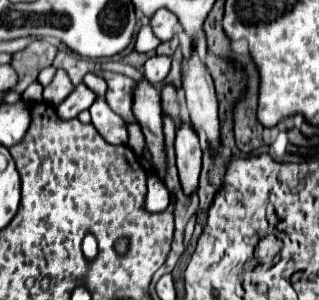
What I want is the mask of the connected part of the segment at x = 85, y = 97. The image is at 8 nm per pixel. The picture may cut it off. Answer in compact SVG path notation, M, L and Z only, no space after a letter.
M79 83L79 85L71 91L71 95L57 107L57 115L59 115L61 119L75 119L81 111L89 109L93 101L95 101L95 93L89 91L83 83Z

